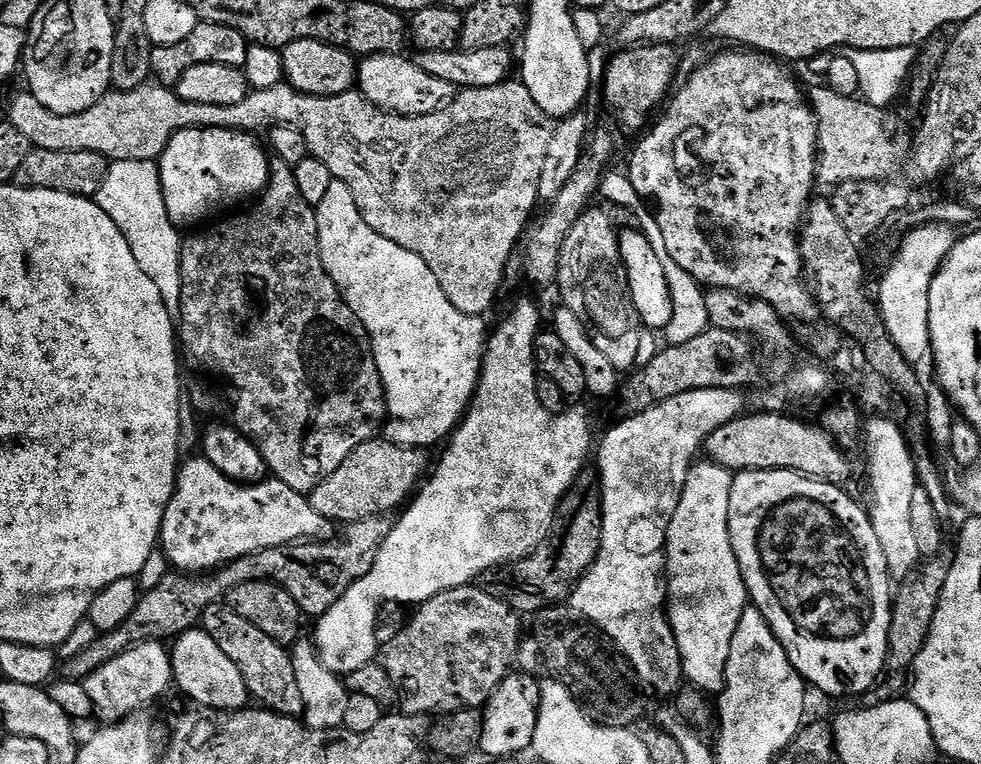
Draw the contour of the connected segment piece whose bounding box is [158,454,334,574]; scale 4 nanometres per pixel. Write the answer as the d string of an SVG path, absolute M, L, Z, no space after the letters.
M202 454L185 459L176 473L176 489L164 511L159 547L180 574L207 574L243 556L297 542L329 537L333 521L314 510L311 499L284 480L265 478L258 484L239 484L210 466Z

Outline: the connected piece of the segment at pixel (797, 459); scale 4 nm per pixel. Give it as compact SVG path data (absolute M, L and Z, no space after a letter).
M756 410L756 413L745 414L736 420L726 422L714 430L706 441L707 459L713 464L727 468L729 472L797 472L808 476L811 480L821 480L827 484L847 485L847 480L852 476L852 464L843 447L833 440L823 427L812 424L803 424L792 416L780 416L776 410Z

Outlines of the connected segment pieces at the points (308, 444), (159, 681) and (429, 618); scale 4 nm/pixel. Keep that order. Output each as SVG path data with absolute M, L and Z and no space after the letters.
M273 159L270 164L268 185L260 193L256 204L249 212L228 216L217 224L209 223L205 232L196 232L192 240L185 239L180 245L180 269L182 270L182 298L178 313L178 348L182 353L182 368L186 373L186 387L192 396L197 413L204 412L208 418L230 424L243 436L253 441L257 448L266 450L269 469L276 468L316 468L317 481L330 478L346 458L358 446L373 439L376 432L385 427L388 416L388 400L384 396L384 383L378 374L378 362L374 362L374 350L368 337L366 326L350 310L342 298L338 286L326 274L318 246L318 222L316 208L302 198L298 182L294 182L294 167L291 164Z
M148 640L118 654L118 658L106 662L83 681L86 694L90 694L93 713L97 717L100 715L104 722L122 720L133 712L141 711L145 707L143 704L158 699L173 684L172 653L158 640Z
M463 584L460 588L446 590L434 598L430 598L424 604L419 605L413 612L416 613L413 614L412 621L400 632L400 645L397 646L396 653L392 656L393 664L389 663L387 665L390 678L396 683L397 689L401 693L412 692L412 704L416 707L413 709L423 710L428 714L433 714L432 712L436 712L435 714L459 712L463 707L483 709L484 705L488 703L490 694L494 694L494 690L506 679L508 673L513 671L514 664L512 664L512 659L515 658L516 651L520 648L521 617L509 604L494 598L494 594L490 594L482 586L473 586L472 584Z

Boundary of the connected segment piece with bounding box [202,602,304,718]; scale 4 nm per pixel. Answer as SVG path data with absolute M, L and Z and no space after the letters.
M228 603L211 604L204 612L202 627L214 642L229 656L230 662L242 670L242 678L248 687L249 697L270 712L283 716L303 717L302 690L298 690L298 678L294 674L294 662L289 649L274 642L270 634L262 634L254 622L246 622Z

